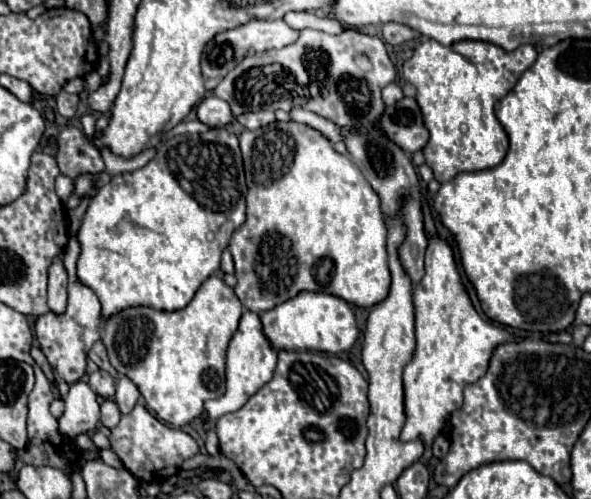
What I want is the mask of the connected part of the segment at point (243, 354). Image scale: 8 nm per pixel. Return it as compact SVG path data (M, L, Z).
M245 311L239 321L239 329L231 337L229 349L227 349L227 389L225 389L225 395L205 403L205 411L209 417L209 421L205 423L205 431L213 429L215 419L219 419L221 415L241 409L241 405L245 405L245 401L249 401L249 397L253 397L253 393L257 393L257 389L261 389L265 383L269 383L273 377L273 371L275 371L275 365L277 365L277 351L269 345L267 337L263 335L259 315L253 311Z

